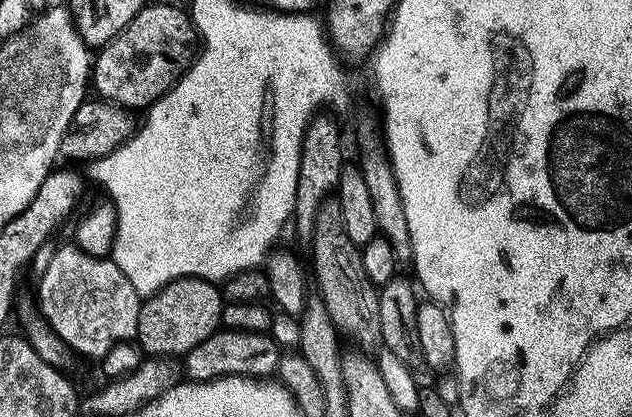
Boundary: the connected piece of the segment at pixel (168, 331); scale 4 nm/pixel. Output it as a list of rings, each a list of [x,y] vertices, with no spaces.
[[[198,277],[175,279],[142,300],[136,344],[148,356],[180,358],[222,328],[221,305],[223,293],[214,282]]]

